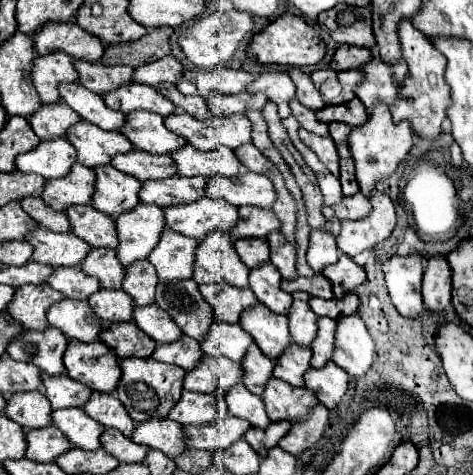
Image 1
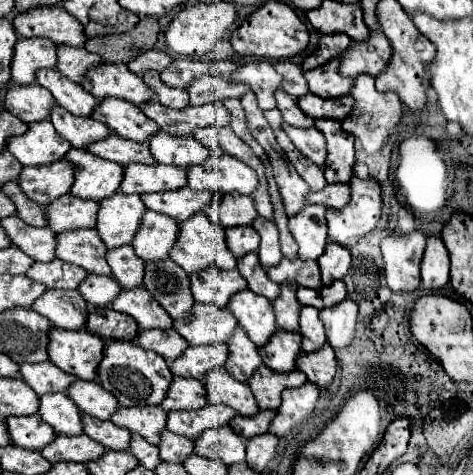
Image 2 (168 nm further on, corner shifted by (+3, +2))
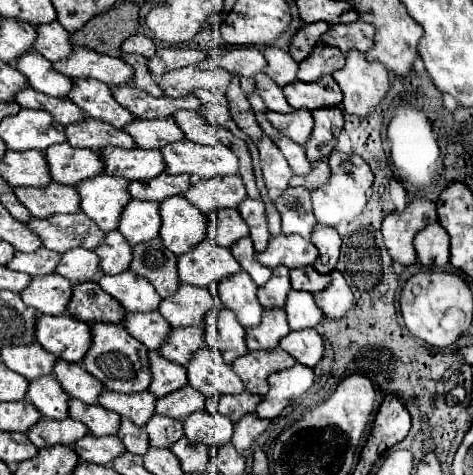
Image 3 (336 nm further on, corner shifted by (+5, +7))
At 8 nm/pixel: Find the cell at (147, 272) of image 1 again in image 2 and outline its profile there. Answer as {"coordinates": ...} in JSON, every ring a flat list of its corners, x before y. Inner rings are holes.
{"coordinates":[[121,245,117,249,109,249,107,263,113,271,115,281,119,281,119,285,123,289,133,289,133,287,143,285,145,263,135,255,131,245]]}

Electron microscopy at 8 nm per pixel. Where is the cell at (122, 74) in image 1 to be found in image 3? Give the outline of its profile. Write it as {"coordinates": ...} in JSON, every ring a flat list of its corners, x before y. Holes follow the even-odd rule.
{"coordinates":[[43,24,37,28,37,40,35,50,45,56,49,62,57,62,63,58,69,58,73,54,73,44,69,42,69,32,59,24]]}

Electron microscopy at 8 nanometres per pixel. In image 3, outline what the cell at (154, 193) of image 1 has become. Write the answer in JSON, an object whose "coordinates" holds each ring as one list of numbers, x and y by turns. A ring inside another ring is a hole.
{"coordinates":[[103,148,101,152,107,174,111,176,123,176,127,180,151,180,157,174,165,172,165,162,159,150,125,150,125,148]]}

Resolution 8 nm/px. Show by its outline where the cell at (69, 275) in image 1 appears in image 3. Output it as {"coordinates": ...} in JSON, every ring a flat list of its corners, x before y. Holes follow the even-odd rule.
{"coordinates":[[39,248,33,254,17,252,15,258,7,266,11,270,25,272,29,276,45,276,45,274,55,274,57,272,59,260,61,260,61,254,57,254,49,248]]}

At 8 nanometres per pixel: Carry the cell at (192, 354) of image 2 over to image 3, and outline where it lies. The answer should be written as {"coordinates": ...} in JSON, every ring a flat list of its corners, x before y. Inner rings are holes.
{"coordinates":[[173,328,167,342,159,348,161,356,169,362,189,366,189,360,193,358,193,352,205,348,205,332,203,328]]}

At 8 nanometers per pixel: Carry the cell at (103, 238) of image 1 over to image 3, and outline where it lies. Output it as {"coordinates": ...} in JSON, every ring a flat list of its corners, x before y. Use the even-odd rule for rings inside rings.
{"coordinates":[[49,184,45,188,15,188,21,204,39,220,53,214,75,214,81,208,81,196,73,186]]}

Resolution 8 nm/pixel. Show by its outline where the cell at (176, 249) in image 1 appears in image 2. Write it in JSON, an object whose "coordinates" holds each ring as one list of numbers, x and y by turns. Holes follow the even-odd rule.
{"coordinates":[[145,211,139,223,139,229,133,239,133,249,143,261,163,259,169,255,171,245,177,237,177,221,157,213,157,211]]}

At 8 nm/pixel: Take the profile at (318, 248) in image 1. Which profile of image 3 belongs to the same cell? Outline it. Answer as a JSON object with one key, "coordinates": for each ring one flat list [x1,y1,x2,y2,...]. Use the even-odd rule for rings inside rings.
{"coordinates":[[287,188,277,200,275,208,283,220,283,234,299,234,309,240,317,220,311,208,311,192,305,188]]}

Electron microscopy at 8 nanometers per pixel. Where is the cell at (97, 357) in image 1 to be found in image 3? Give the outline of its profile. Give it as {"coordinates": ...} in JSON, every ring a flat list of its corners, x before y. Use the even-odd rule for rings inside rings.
{"coordinates":[[39,316,37,320,39,344,55,354,59,360,79,364,91,346,91,326,73,316]]}

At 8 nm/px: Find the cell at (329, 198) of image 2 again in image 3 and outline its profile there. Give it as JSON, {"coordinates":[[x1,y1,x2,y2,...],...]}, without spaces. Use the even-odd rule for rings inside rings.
{"coordinates":[[321,160,313,164,313,170,309,176,293,176,289,180,289,186,303,186,307,190,315,190,315,188,325,186,327,182,329,182,329,164]]}

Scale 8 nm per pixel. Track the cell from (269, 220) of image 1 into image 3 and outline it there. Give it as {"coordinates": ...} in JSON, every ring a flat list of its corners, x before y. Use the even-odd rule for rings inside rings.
{"coordinates":[[215,176,211,180,197,180,185,192,185,198,195,204,203,214,215,208,237,208,247,192,239,176]]}

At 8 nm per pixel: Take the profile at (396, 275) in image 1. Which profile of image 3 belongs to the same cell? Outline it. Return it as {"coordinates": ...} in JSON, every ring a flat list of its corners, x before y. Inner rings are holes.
{"coordinates":[[413,200,407,204,407,208,401,214,395,212,389,214,383,220,381,232,391,260,403,268,413,266,417,262,413,238,419,230,423,230,433,222,437,222,435,204,425,200]]}

